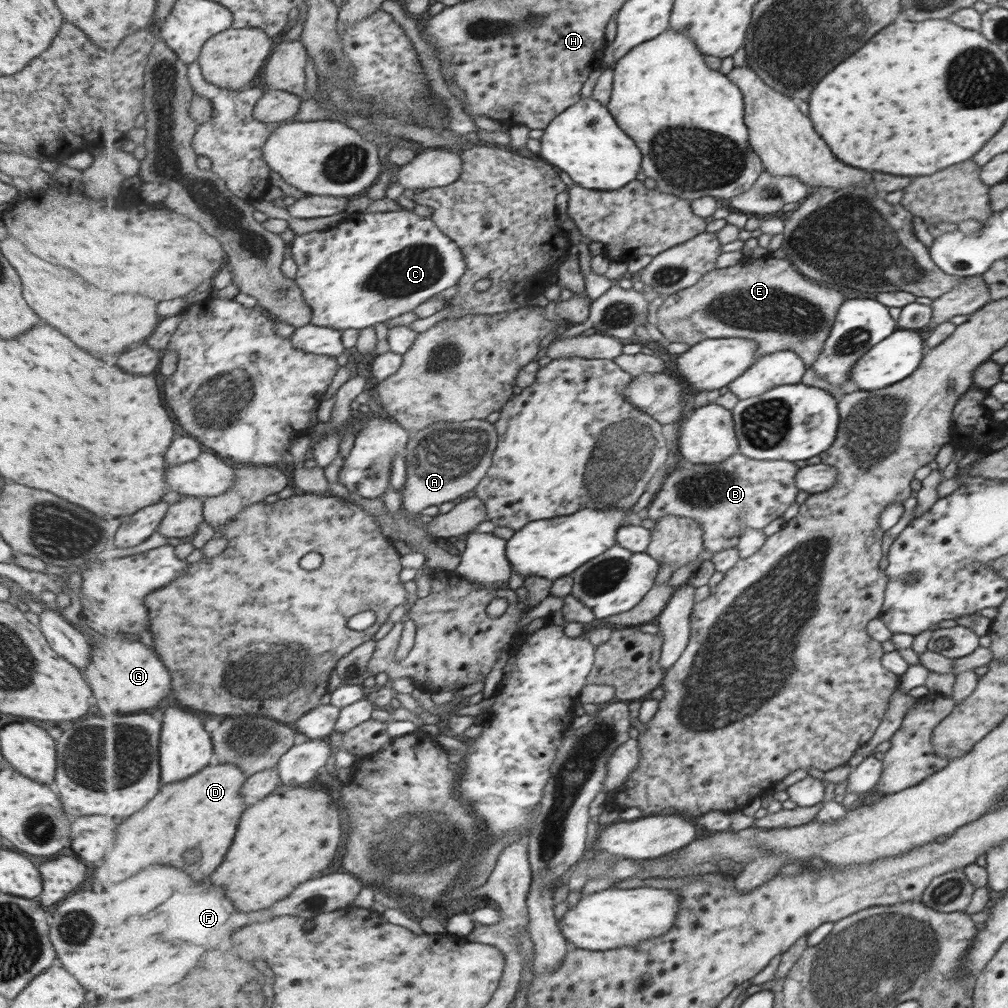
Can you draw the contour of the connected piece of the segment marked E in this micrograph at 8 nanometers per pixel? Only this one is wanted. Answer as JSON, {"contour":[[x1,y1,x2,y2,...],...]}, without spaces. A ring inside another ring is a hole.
{"contour":[[743,256,737,264,708,272,695,286,686,288,664,298,664,302,655,310,654,323,665,336,666,342,685,342,691,346,702,340,720,338,744,338,758,344,756,360,777,351,790,350,800,356,805,365,809,365,821,352,823,341,829,334,837,309,843,302,843,296,835,290,821,288,811,279,805,280,795,272,795,266,785,258,770,256,765,260,753,260]]}

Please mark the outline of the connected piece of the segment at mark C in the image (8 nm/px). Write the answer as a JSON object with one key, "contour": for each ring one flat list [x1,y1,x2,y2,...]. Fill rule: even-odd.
{"contour":[[399,210,395,212,367,212,359,214,359,217,351,222,342,222,333,228,311,231,305,234,296,235,290,243,291,257,296,260,298,271,296,274,296,283,300,285,304,292,307,304,313,309,312,322,315,325,334,328,339,331,348,328,357,328,359,330,373,327,373,324,379,322,385,323,391,318,403,316,405,312,414,312,417,307,427,302,435,294,447,291,448,288,455,287,464,278,468,271,468,261,465,259,463,249,456,243,452,237,447,236,437,225,437,221,432,218,424,218,414,214,411,210]]}

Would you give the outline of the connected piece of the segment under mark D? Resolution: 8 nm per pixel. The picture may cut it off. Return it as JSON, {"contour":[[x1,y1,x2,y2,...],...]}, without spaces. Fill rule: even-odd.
{"contour":[[223,762,209,765,201,774,191,776,189,784,185,780,181,784,166,784,153,804,147,804,141,812,137,812,137,816,131,816,121,824,117,856,109,850,107,856,101,858,101,866,93,870,93,878,103,884,115,884,131,878,151,864,169,864,177,868,197,864,197,870,185,872,193,878,197,872,197,880,207,878,225,860,235,840,235,832,247,803,241,792,248,777,240,766]]}

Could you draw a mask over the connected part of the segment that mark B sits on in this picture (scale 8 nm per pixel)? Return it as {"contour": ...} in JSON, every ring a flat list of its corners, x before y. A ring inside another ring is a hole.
{"contour":[[738,453,720,464,694,464,683,459,671,470,668,470,659,482,656,493,648,508,647,516,653,522,667,518,667,516,681,516,695,520,704,529,704,545,711,553,738,546,740,536,745,526,753,529,763,529,769,523,781,517,787,506,795,500,797,486,796,473,799,468,785,460,755,460]]}

